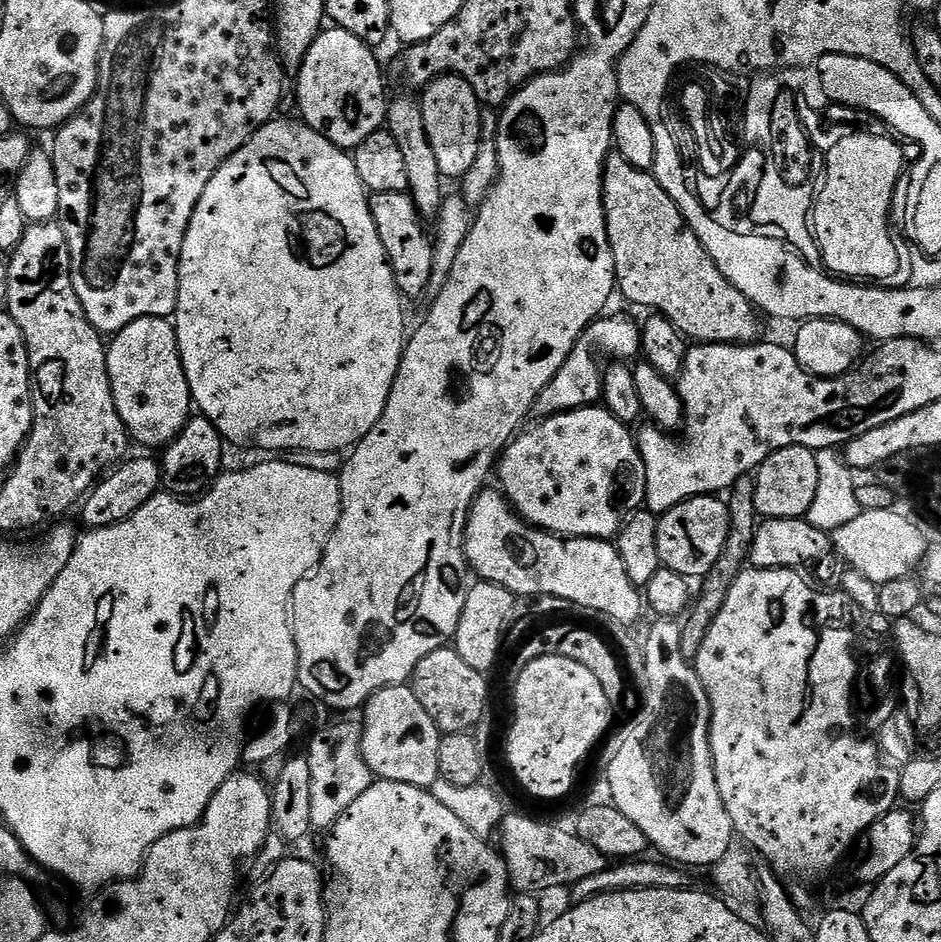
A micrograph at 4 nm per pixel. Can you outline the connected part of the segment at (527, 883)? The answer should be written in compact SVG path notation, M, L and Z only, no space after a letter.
M508 814L498 829L499 836L498 848L508 867L509 885L520 894L541 894L547 888L568 890L582 882L582 878L602 874L602 870L610 867L609 857L604 856L602 850L594 850L594 846L590 846L577 833L560 830L556 822L543 824L528 816Z

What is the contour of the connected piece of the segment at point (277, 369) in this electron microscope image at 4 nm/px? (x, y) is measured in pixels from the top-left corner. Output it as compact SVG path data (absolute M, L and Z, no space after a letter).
M273 118L270 123L263 124L255 134L238 149L235 154L223 164L210 178L210 186L202 190L202 198L198 198L198 206L190 218L190 226L186 230L186 238L182 242L182 254L178 266L178 302L174 313L174 327L178 338L178 350L182 358L182 366L186 374L186 382L190 386L193 405L198 409L199 415L205 416L219 430L221 436L229 445L237 444L240 448L265 448L268 454L287 454L290 452L338 452L343 453L351 449L370 430L374 430L374 422L382 418L382 410L386 410L386 402L390 398L390 390L394 386L394 378L398 374L398 366L404 357L406 331L404 332L404 304L405 297L401 296L398 286L394 282L392 267L388 261L386 250L382 246L382 238L378 238L378 226L374 226L374 218L370 214L368 205L369 193L364 187L362 178L358 178L358 170L354 166L351 155L336 144L331 144L322 134L308 127L303 122L295 124L292 120Z

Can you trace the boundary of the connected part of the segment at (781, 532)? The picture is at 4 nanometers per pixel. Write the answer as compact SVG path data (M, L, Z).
M806 518L761 519L753 536L750 564L753 568L766 570L789 568L824 590L839 585L842 571L842 557L833 537L817 526L812 526Z

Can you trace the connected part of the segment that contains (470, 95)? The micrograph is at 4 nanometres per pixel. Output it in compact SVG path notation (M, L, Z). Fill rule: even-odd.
M440 76L423 89L419 102L422 118L426 118L426 134L430 138L430 146L434 146L434 158L438 158L441 176L449 181L459 181L478 158L482 105L475 88L460 76Z

